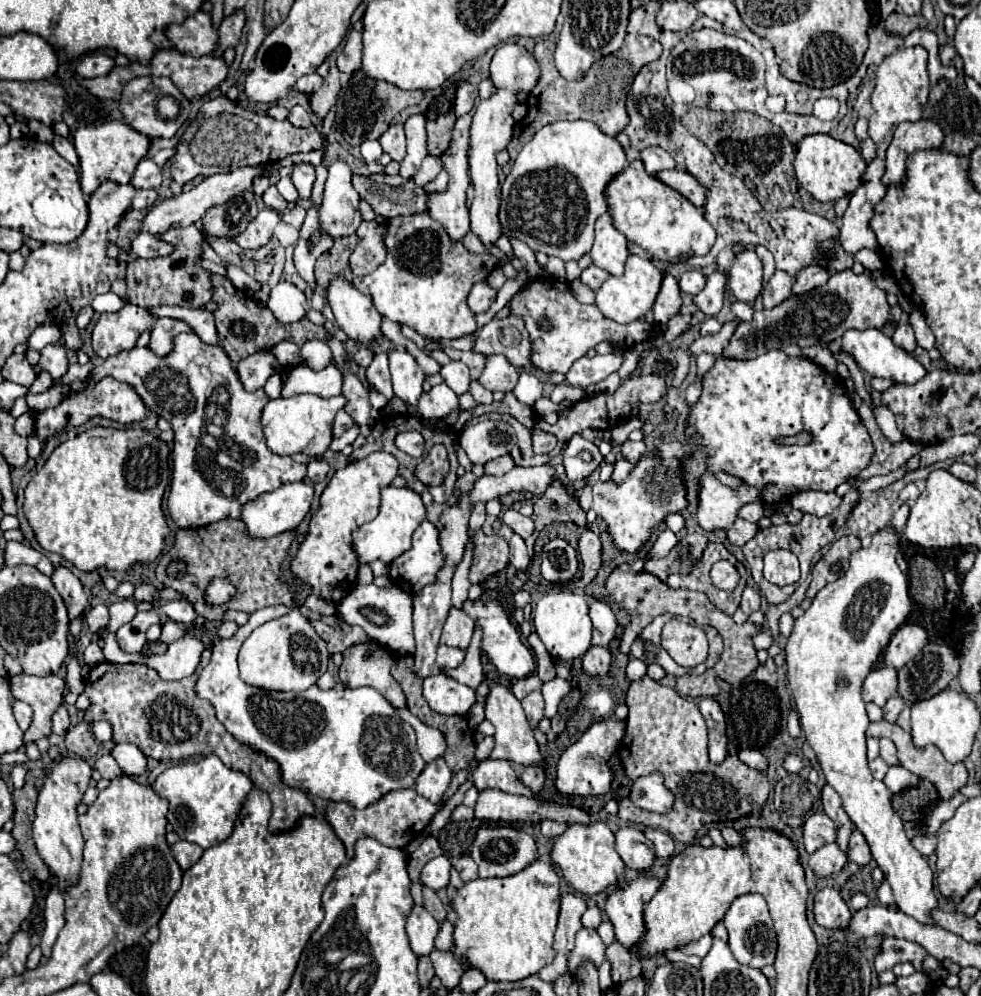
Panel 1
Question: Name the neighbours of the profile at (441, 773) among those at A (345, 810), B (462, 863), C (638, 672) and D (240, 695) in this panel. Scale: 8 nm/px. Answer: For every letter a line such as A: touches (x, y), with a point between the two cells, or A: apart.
A: touches (426, 798)
B: apart
C: apart
D: touches (419, 774)

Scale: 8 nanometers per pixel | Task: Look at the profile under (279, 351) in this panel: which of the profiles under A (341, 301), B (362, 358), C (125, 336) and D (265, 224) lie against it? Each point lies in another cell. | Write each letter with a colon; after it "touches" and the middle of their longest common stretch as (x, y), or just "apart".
A: apart
B: apart
C: apart
D: apart

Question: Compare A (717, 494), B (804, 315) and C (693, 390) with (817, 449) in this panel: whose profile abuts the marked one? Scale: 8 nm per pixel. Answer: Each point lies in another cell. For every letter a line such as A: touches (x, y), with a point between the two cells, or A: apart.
A: touches (756, 486)
B: touches (751, 358)
C: touches (700, 393)

